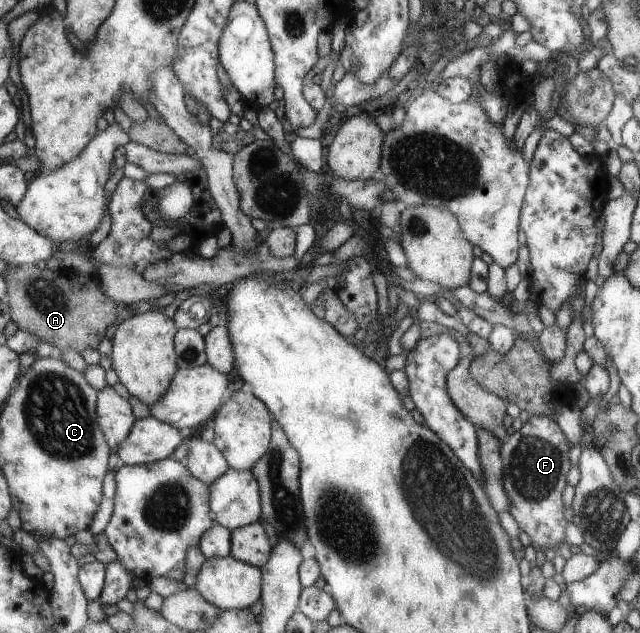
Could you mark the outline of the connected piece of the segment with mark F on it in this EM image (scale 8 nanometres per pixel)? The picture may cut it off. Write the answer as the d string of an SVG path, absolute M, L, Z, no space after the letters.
M544 415L530 416L526 423L518 431L512 433L506 443L502 443L501 461L504 465L504 487L506 496L509 497L511 506L507 511L510 513L520 531L524 532L532 541L531 546L534 549L552 547L556 551L556 543L564 542L564 505L562 505L562 489L566 487L566 471L570 469L568 461L568 440L561 428Z

